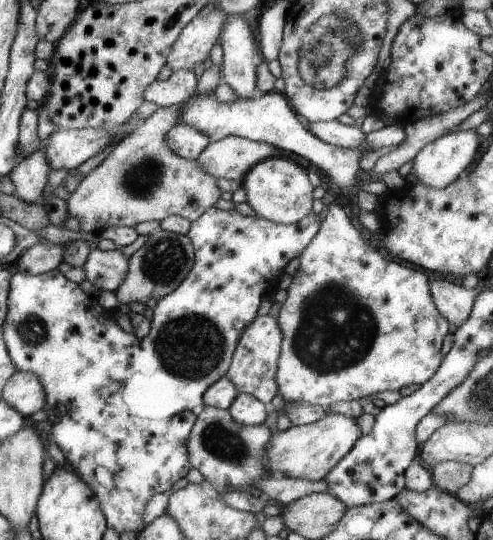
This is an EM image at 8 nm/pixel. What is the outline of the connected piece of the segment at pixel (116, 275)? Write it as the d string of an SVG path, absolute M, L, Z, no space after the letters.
M92 247L82 266L91 285L100 291L114 292L125 277L128 258L119 249L100 250Z

